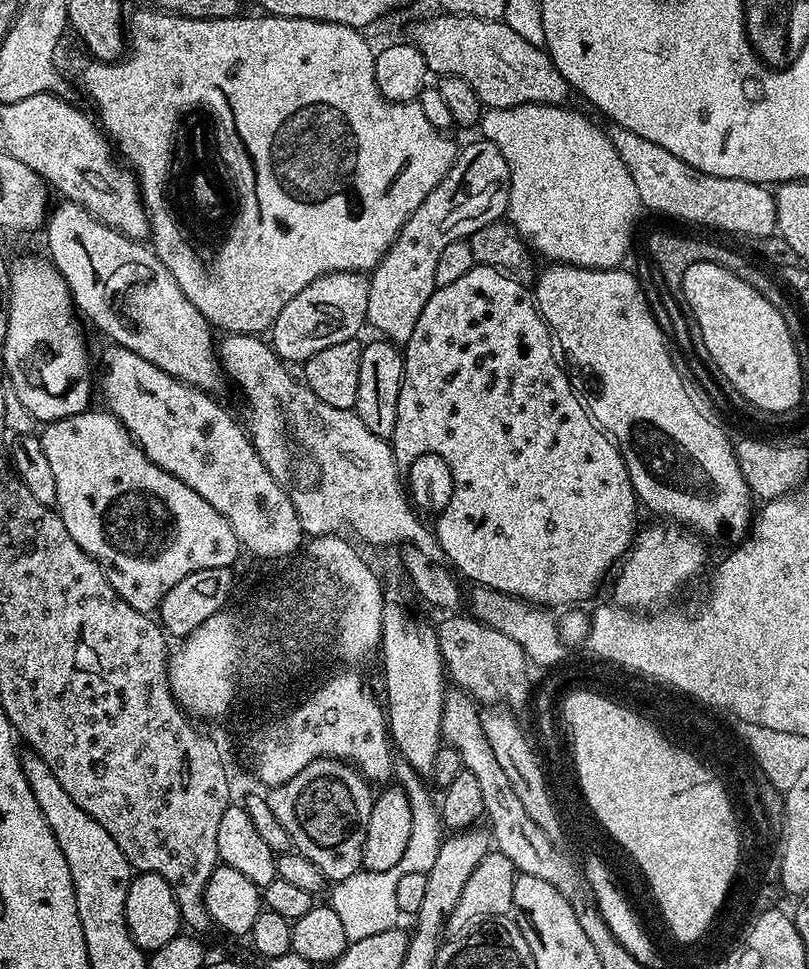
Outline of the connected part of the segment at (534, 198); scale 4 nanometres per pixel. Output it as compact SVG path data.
M523 104L513 108L489 108L480 118L478 132L483 139L494 142L494 146L502 150L502 158L506 158L506 166L510 166L510 202L506 220L516 227L516 233L533 253L541 252L548 262L573 264L579 268L619 268L625 263L624 255L632 244L632 227L635 226L640 212L642 213L638 190L634 190L630 170L626 170L626 166L622 166L622 158L618 158L618 150L612 145L611 135L607 131L603 132L594 121L587 120L582 113L568 107L559 104Z

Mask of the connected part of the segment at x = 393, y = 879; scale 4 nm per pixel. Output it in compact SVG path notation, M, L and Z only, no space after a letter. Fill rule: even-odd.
M403 762L395 765L394 774L399 787L410 799L413 815L410 843L406 846L398 866L392 867L391 870L378 870L377 872L361 870L350 874L350 878L342 878L331 885L330 906L334 910L334 914L338 914L342 927L346 929L346 938L349 942L370 938L370 934L382 934L382 930L397 927L399 920L396 919L401 919L402 916L398 910L398 902L394 899L394 894L398 891L398 881L406 874L430 871L434 866L434 861L438 858L440 844L446 839L446 829L442 823L441 813L437 805L435 808L434 802L426 790L422 782L423 777Z

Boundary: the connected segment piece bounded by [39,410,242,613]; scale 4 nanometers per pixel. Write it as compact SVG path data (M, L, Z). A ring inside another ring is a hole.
M89 410L74 414L70 418L45 423L43 428L44 432L39 433L40 445L42 450L46 450L46 462L50 462L50 471L54 474L54 486L58 486L55 509L60 513L66 530L70 530L70 538L74 538L74 542L78 542L78 546L82 550L86 550L86 554L90 554L104 567L105 572L108 573L108 580L114 586L116 593L126 602L130 602L130 606L134 606L134 610L151 613L153 610L159 609L164 595L174 586L178 586L178 582L182 582L182 578L186 578L186 574L194 574L194 570L232 568L235 565L235 560L239 558L240 552L242 553L242 545L239 538L236 537L234 526L206 498L202 498L202 494L190 490L190 486L186 486L186 482L182 482L174 474L159 468L140 449L139 444L129 434L127 426L117 416L113 416L107 410L101 410L101 412Z

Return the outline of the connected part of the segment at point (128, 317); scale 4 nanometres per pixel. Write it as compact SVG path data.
M60 202L51 209L47 232L50 263L62 274L79 315L87 323L89 320L105 332L113 345L154 362L158 370L166 370L191 388L216 394L226 384L218 344L212 341L213 325L182 294L170 270L147 243L123 236L95 220L81 204L71 202Z

